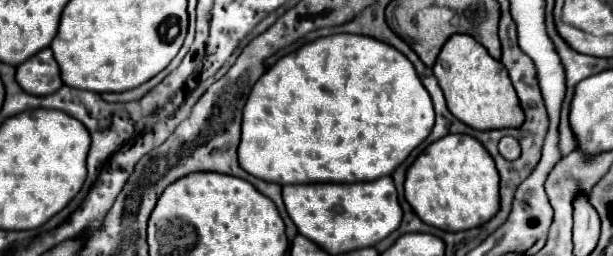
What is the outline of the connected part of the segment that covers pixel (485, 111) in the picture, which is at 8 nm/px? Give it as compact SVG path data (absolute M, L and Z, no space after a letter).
M452 36L438 54L432 70L446 96L450 112L464 124L476 130L520 128L524 124L524 110L520 108L520 100L516 96L516 90L512 88L506 68L498 60L494 60L488 50L472 36Z

